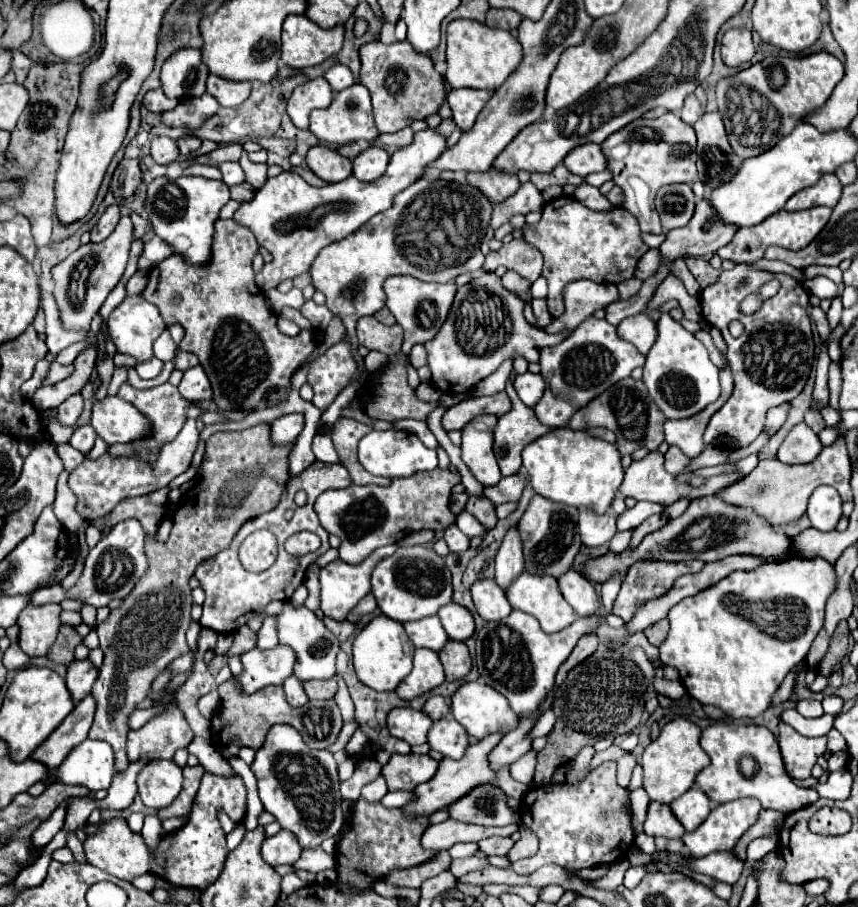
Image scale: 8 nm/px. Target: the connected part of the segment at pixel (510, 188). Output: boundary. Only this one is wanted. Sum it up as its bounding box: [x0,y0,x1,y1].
[467,169,519,203]

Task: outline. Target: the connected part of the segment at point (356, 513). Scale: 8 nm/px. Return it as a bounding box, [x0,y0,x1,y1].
[315,471,461,563]

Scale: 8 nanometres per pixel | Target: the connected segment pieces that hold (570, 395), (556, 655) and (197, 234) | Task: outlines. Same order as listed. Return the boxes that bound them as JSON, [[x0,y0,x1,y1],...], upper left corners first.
[[533,317,645,427],[475,611,621,717],[145,177,229,263]]

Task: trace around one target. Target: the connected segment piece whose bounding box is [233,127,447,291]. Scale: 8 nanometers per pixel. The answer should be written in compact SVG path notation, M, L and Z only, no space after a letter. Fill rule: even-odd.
M427 127L415 133L411 145L399 147L391 155L389 167L379 181L363 183L351 175L349 179L339 183L311 187L301 175L293 171L283 171L281 175L267 179L267 183L255 191L255 197L241 203L233 215L235 223L247 227L255 235L257 243L273 255L273 261L265 263L263 271L257 275L259 289L267 291L287 279L309 273L311 263L323 247L347 237L351 231L367 223L373 215L387 211L393 205L395 195L421 179L425 169L445 149L447 137L441 135L437 129Z

